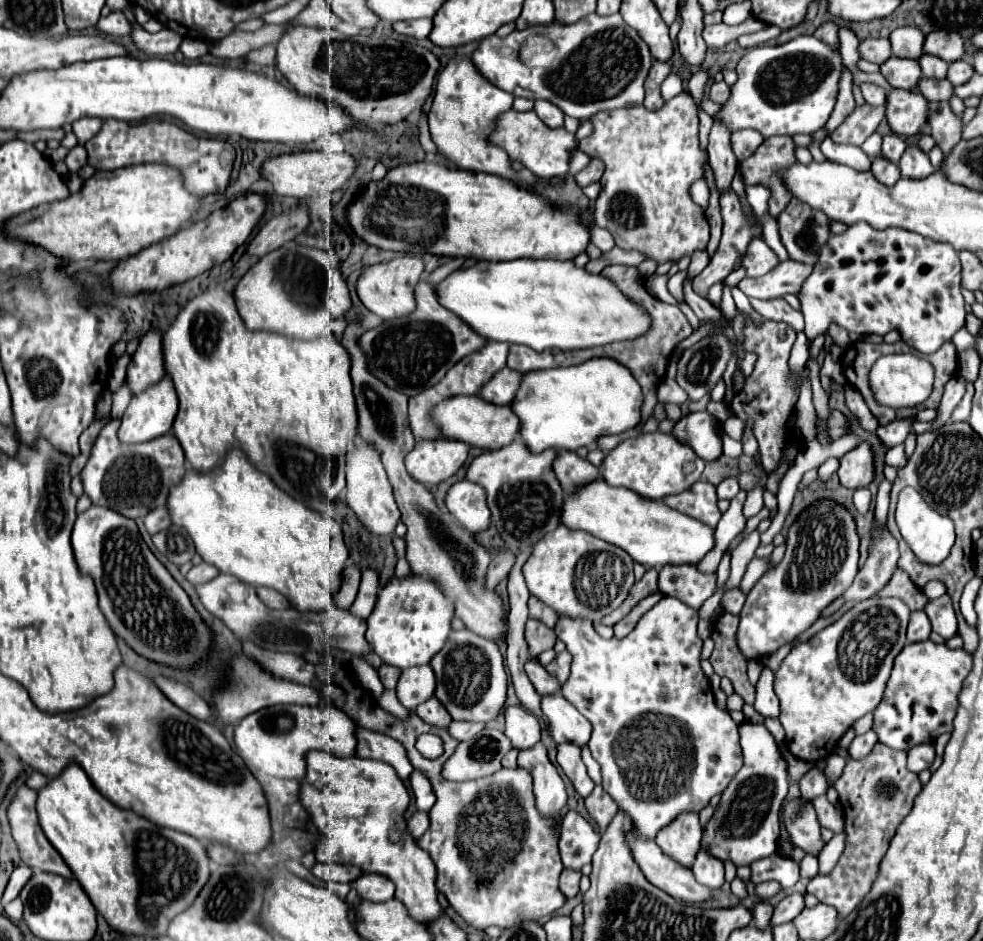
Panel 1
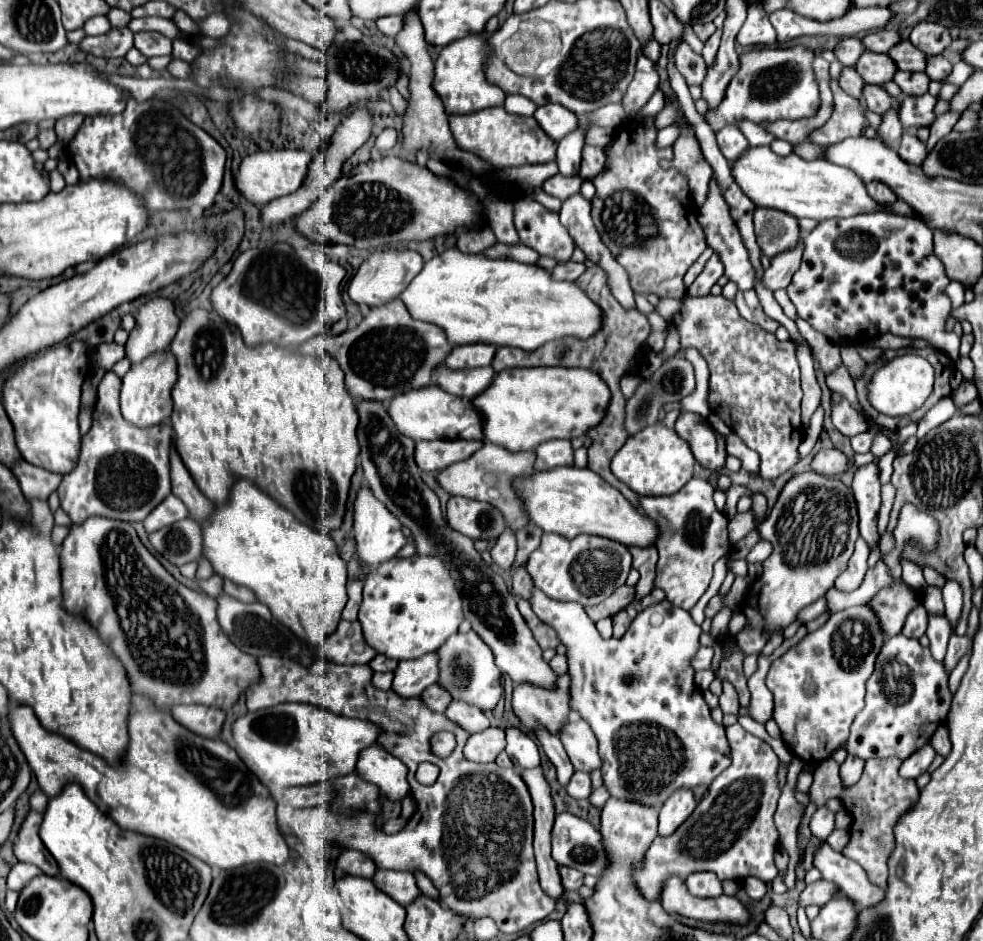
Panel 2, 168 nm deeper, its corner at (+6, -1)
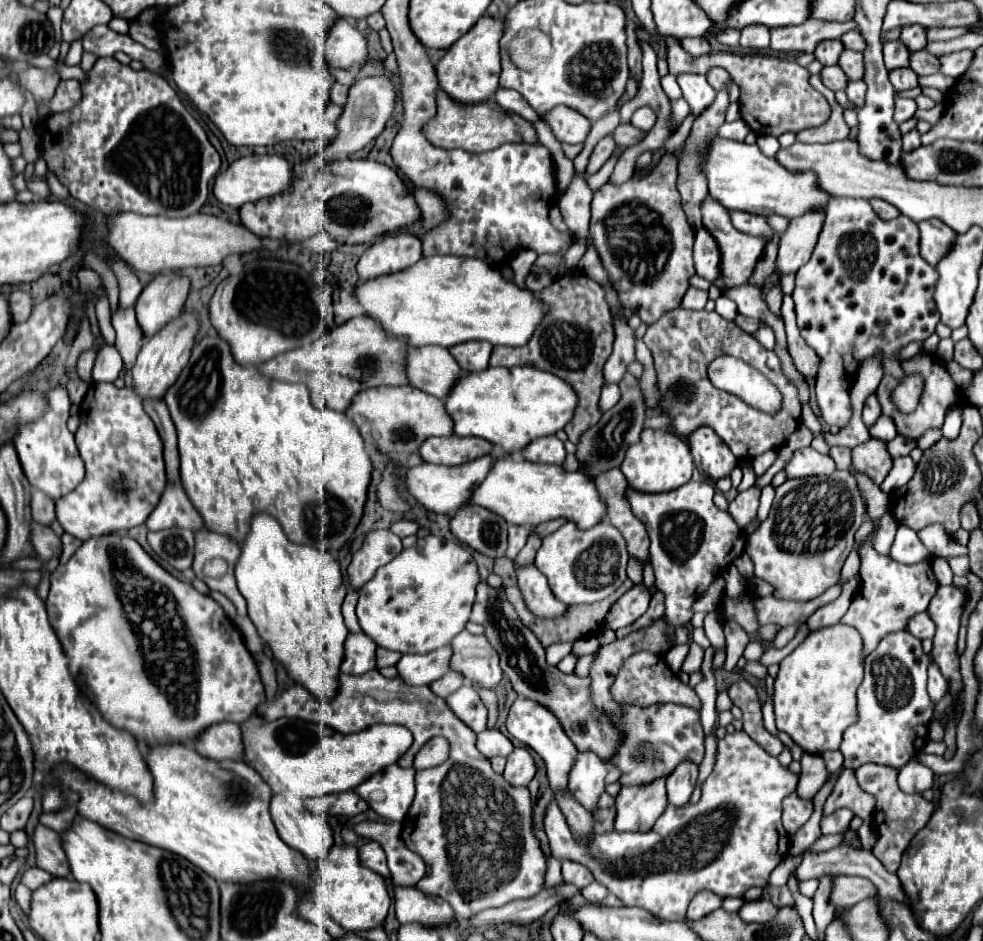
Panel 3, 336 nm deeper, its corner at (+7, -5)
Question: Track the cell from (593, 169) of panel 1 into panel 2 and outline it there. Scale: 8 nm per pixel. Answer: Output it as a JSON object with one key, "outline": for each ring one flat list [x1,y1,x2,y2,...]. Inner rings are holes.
{"outline":[[585,146,583,148,583,162,581,162,581,170,579,176,583,178,593,178,603,170,605,164,605,152,599,146]]}

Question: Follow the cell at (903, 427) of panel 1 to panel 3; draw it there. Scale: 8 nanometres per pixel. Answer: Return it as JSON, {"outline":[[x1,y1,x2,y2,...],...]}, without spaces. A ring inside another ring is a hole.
{"outline":[[834,446,834,448,830,450,830,456,834,458,838,470,850,470,850,464,852,464,852,448]]}

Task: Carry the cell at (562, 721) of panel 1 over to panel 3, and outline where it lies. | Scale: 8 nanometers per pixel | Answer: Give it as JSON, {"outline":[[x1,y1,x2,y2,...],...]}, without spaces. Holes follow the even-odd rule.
{"outline":[[578,752,568,776,568,788,588,812,596,810,598,796,604,792,606,774,608,768,596,754]]}

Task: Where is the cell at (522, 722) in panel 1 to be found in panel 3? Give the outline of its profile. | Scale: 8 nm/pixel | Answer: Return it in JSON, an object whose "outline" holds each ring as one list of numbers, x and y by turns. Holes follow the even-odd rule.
{"outline":[[514,748,512,754,508,756,508,764,504,770,504,778,514,784,514,786,528,786,530,780,536,774,536,764,534,758,526,748]]}

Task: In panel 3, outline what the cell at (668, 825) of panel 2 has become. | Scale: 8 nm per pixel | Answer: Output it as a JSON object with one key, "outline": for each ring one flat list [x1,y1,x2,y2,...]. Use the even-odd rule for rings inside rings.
{"outline":[[682,762,682,766,678,766,674,774,670,774,670,778,666,778,668,804,676,808,686,806,696,786,696,778,698,778,698,766,694,766,694,762]]}

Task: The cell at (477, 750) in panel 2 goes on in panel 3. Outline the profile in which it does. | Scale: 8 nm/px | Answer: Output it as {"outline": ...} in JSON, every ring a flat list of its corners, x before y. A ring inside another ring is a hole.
{"outline":[[496,728,480,732,480,734,476,736,476,748,478,748,486,758,508,756,508,754,514,750,512,742,510,742,502,732,498,732]]}

